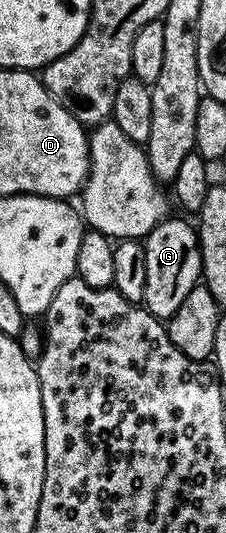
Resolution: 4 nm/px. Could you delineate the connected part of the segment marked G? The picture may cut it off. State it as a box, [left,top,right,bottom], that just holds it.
[143,216,201,320]

